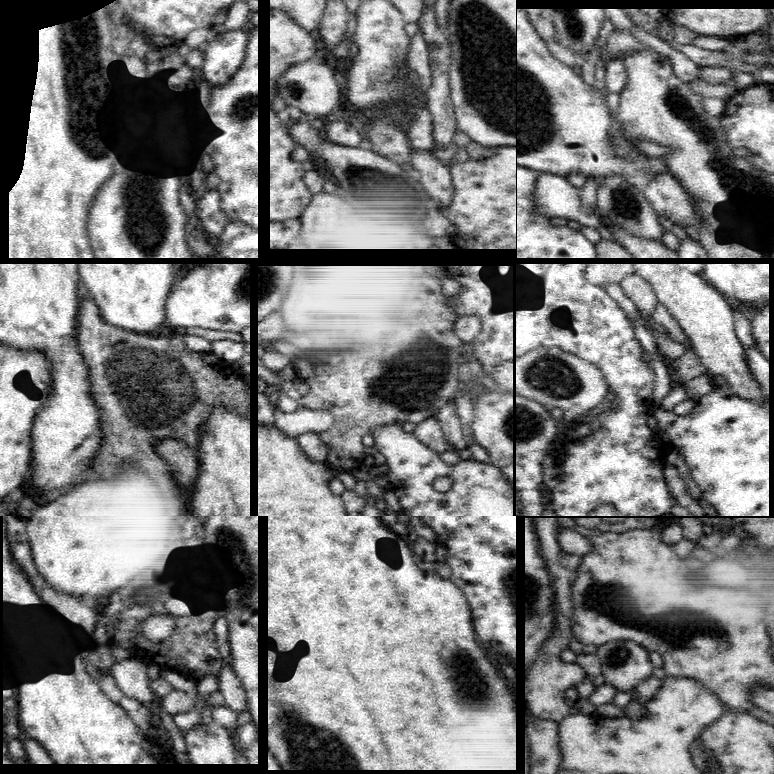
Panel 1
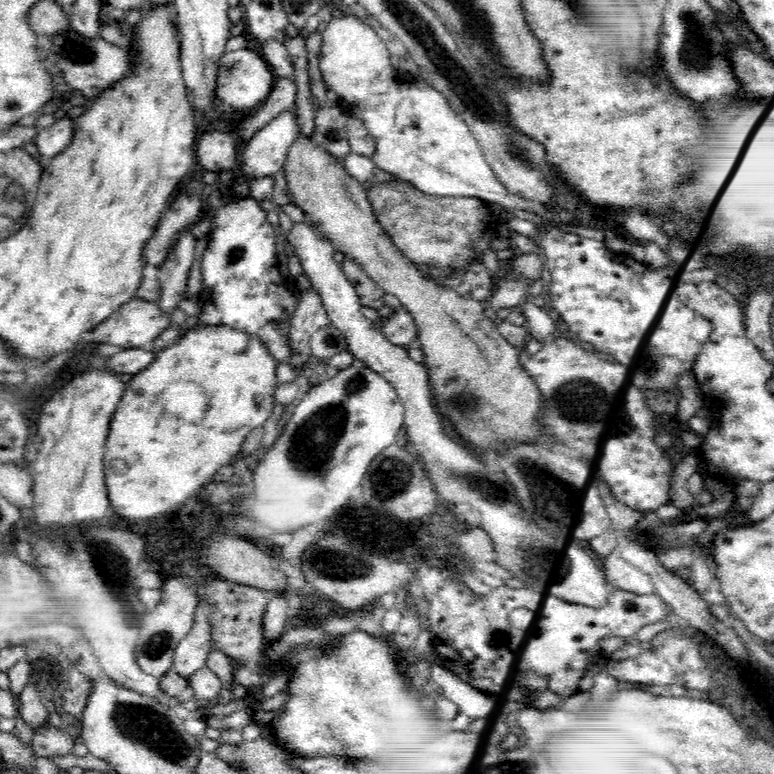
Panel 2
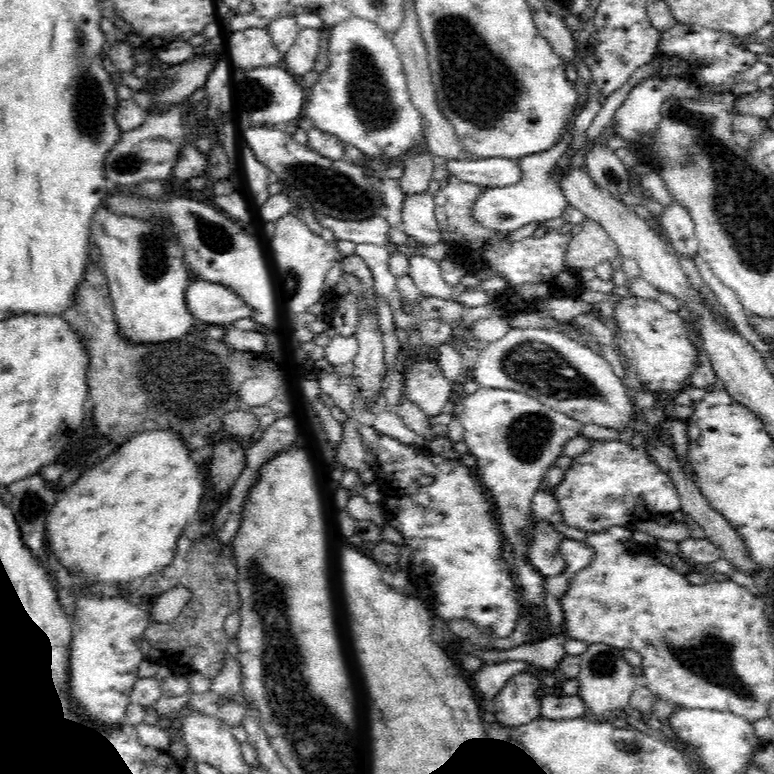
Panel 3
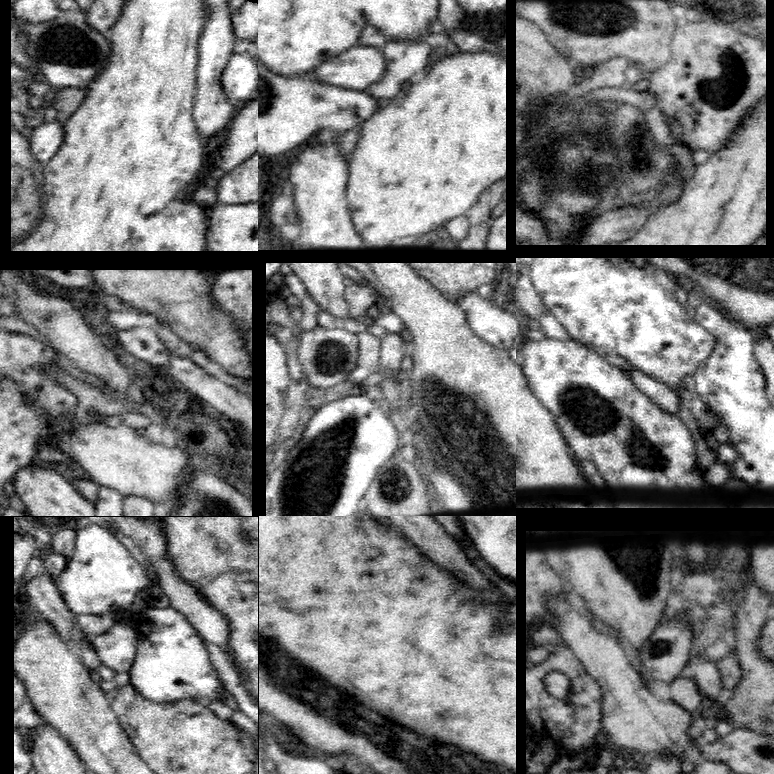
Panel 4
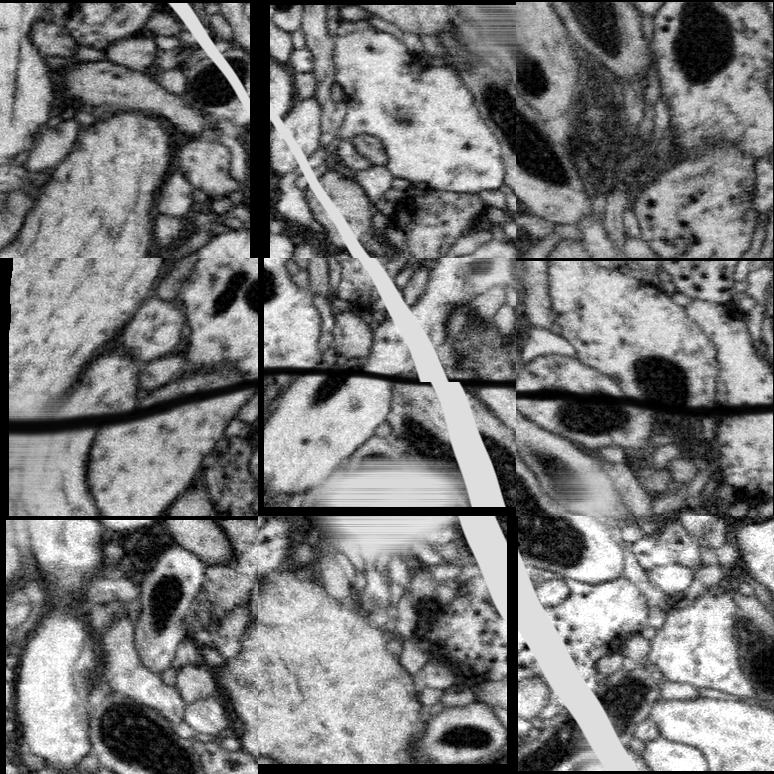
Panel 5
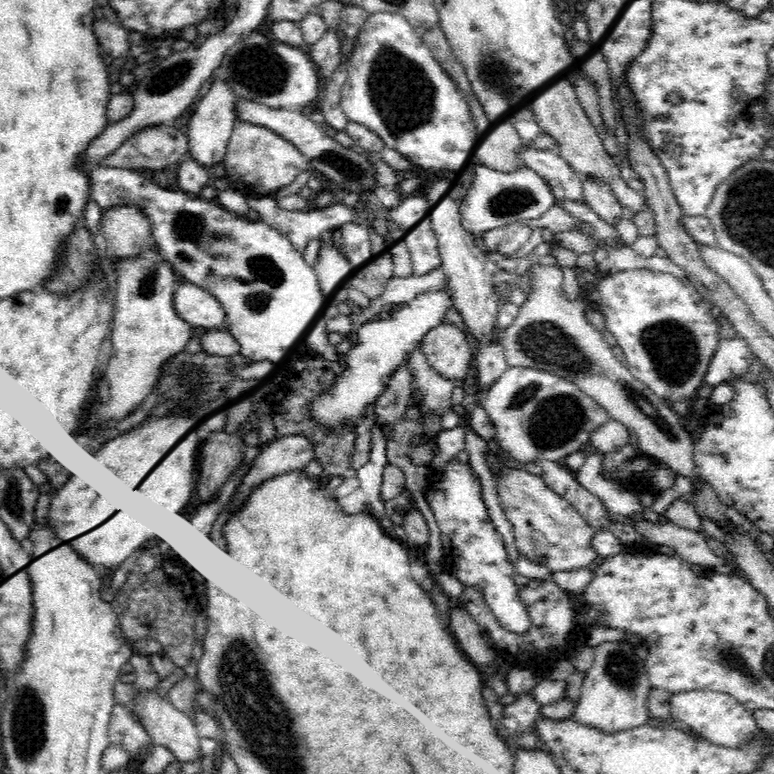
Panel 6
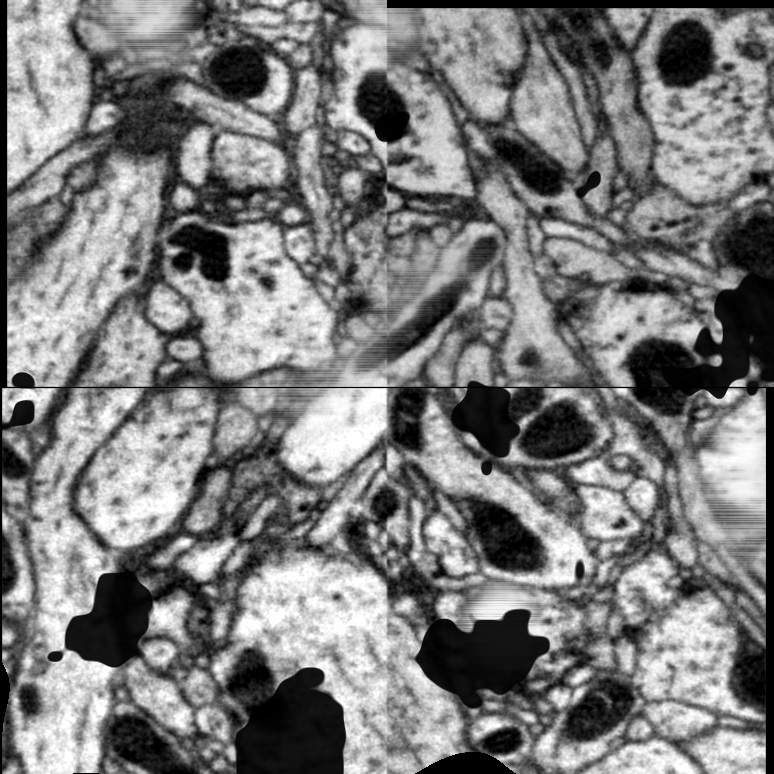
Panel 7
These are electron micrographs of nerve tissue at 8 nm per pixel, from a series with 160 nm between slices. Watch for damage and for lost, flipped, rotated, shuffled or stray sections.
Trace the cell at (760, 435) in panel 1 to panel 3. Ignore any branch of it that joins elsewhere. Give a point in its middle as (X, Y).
(738, 468)

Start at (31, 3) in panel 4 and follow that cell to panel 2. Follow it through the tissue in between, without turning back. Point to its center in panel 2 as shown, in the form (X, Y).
(48, 18)

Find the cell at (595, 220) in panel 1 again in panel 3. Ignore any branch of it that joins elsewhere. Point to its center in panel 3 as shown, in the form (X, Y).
(537, 199)

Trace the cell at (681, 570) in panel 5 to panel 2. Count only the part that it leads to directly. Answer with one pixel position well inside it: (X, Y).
(620, 575)

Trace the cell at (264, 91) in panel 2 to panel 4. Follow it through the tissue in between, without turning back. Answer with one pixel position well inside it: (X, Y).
(242, 77)

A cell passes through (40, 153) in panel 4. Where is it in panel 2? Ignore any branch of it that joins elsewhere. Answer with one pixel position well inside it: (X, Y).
(53, 140)

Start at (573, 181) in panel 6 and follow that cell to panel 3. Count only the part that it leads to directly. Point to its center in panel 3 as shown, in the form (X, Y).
(495, 173)

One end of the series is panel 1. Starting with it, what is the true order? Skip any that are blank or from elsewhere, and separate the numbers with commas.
1, 3, 6, 7, 5, 2, 4

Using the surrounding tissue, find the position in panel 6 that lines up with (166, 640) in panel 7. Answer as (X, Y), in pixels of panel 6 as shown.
(154, 640)

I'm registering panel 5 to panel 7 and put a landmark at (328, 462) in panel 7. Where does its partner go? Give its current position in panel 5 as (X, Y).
(316, 447)

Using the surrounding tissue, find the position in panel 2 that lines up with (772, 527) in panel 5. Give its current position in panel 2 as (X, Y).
(752, 536)

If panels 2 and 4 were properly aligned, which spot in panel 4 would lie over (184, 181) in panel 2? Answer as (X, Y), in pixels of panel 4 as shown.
(192, 179)

